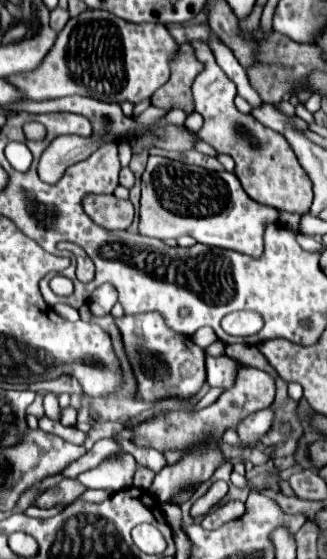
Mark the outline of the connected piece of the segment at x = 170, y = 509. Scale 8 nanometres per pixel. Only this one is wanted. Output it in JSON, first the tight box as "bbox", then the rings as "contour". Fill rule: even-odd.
{"bbox":[162,504,182,530],"contour":[[[162,504],[162,514],[164,518],[168,520],[168,524],[172,526],[172,530],[178,530],[182,528],[182,512],[180,512],[180,506],[176,504]]]}

